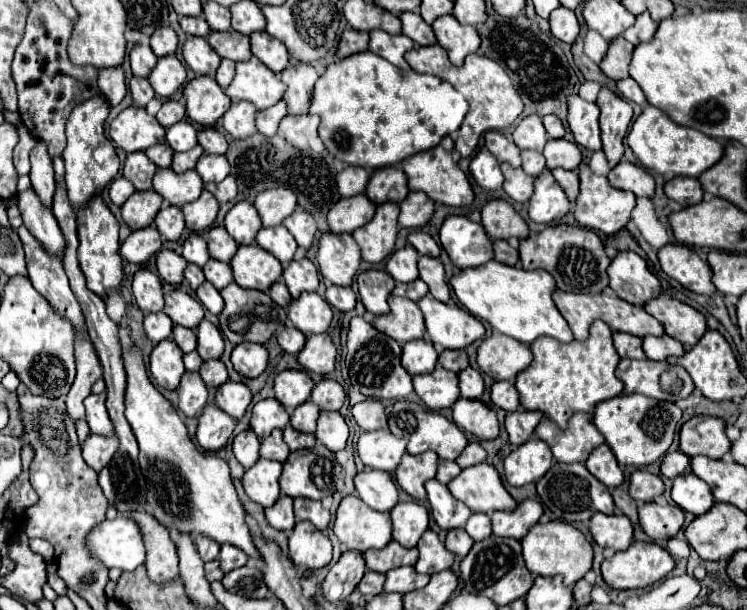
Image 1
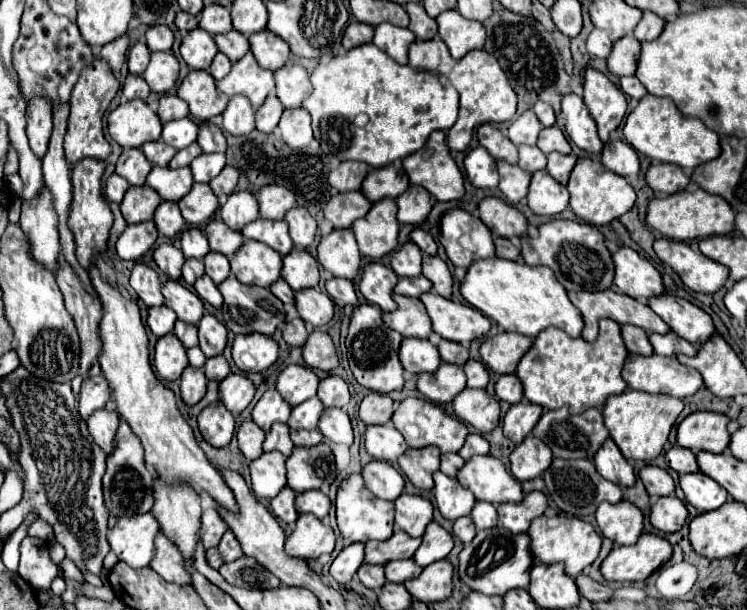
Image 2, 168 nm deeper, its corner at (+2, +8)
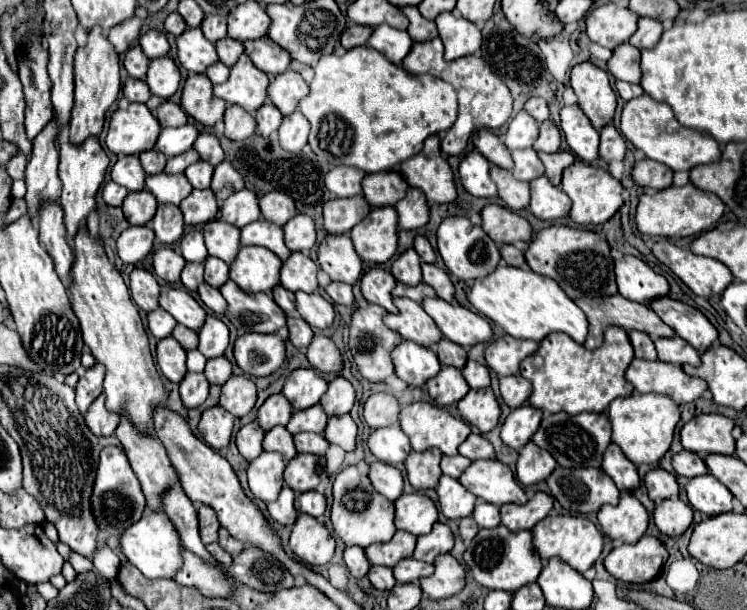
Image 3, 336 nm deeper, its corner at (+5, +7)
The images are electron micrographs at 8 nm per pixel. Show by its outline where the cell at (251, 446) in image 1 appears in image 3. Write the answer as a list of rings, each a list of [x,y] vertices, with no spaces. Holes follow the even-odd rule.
[[[256,421],[244,425],[238,435],[236,435],[236,445],[240,449],[240,453],[244,455],[244,459],[252,461],[262,453],[262,439],[264,439],[264,431],[260,429],[260,425]]]

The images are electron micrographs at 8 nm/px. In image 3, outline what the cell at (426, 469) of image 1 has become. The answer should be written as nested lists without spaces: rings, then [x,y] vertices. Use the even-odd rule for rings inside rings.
[[[428,449],[424,453],[412,451],[408,455],[404,465],[414,489],[434,489],[438,485],[438,479],[442,475],[440,457],[442,453],[438,449]]]

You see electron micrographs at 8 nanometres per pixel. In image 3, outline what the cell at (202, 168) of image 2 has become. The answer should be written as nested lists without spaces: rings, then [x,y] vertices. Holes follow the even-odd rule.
[[[198,161],[194,165],[190,165],[184,175],[188,177],[188,181],[192,183],[194,189],[208,189],[210,187],[210,181],[212,181],[212,171],[214,167],[206,161]]]

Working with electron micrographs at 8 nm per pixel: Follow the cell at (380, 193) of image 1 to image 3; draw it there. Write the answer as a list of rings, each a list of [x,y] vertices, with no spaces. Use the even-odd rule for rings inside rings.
[[[386,171],[378,175],[366,175],[362,181],[362,189],[370,207],[384,207],[396,205],[406,195],[408,183],[400,173]]]

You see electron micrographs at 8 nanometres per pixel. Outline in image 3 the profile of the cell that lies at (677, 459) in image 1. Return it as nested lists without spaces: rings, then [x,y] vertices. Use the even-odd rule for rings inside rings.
[[[680,451],[678,455],[674,455],[672,465],[674,465],[674,469],[676,469],[678,475],[688,477],[688,479],[708,473],[706,463],[696,453],[692,453],[692,451]]]

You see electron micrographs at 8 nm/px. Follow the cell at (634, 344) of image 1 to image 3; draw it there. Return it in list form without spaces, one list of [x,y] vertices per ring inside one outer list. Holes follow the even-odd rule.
[[[630,331],[630,341],[632,341],[632,347],[634,347],[634,353],[638,359],[646,359],[646,361],[654,361],[656,359],[656,349],[654,349],[654,343],[652,339],[646,335],[646,333],[640,333],[640,331]]]

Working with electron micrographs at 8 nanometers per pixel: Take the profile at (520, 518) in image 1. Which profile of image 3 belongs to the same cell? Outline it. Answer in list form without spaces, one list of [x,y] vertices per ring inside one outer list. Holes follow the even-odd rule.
[[[536,493],[528,503],[524,505],[502,505],[502,525],[506,525],[510,531],[522,531],[532,529],[538,521],[542,521],[548,511],[552,509],[554,499],[548,493]]]

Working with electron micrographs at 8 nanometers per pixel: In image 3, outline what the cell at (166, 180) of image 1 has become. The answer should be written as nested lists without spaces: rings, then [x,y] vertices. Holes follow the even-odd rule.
[[[166,173],[148,175],[146,189],[158,199],[158,203],[172,203],[172,205],[180,205],[180,201],[192,193],[192,185],[182,173],[180,175],[166,175]]]

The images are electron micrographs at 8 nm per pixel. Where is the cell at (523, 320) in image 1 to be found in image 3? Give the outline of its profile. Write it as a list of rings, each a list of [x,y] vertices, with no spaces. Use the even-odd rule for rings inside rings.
[[[500,265],[488,277],[476,279],[470,293],[470,303],[490,321],[504,327],[504,331],[516,339],[542,341],[554,331],[570,335],[576,343],[584,343],[588,335],[588,321],[584,311],[560,289],[560,285],[534,271]]]

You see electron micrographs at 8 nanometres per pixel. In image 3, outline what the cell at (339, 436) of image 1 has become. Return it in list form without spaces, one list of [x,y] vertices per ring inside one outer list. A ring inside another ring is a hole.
[[[350,415],[330,417],[324,437],[328,443],[340,445],[344,451],[354,451],[356,447],[356,423]]]

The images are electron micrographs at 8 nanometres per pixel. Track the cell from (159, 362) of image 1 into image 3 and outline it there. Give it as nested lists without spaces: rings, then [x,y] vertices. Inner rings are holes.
[[[166,337],[158,343],[156,349],[156,359],[160,371],[172,381],[180,383],[186,375],[186,351],[174,337]]]

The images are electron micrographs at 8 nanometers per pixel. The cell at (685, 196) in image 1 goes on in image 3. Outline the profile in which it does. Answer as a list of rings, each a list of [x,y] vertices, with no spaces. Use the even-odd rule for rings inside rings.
[[[642,159],[636,161],[632,167],[632,179],[640,187],[650,187],[650,189],[666,189],[672,185],[672,171],[662,167],[658,161],[652,159]]]

